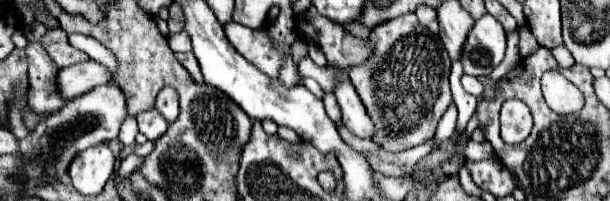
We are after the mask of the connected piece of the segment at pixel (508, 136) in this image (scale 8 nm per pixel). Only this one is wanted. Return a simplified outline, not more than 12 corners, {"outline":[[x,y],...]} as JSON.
{"outline":[[518,99],[500,111],[500,135],[522,143],[532,131],[530,109]]}

